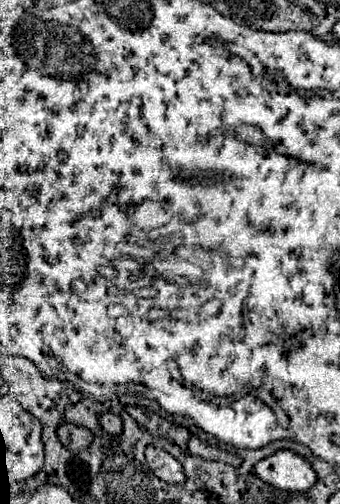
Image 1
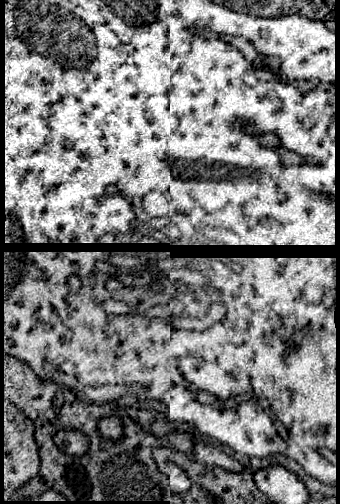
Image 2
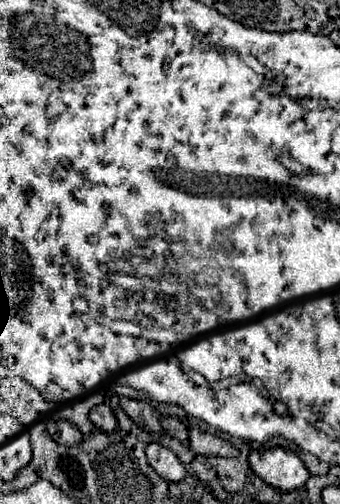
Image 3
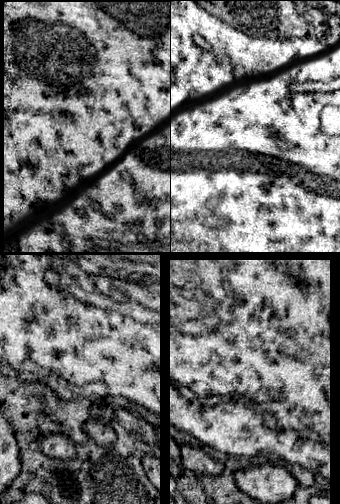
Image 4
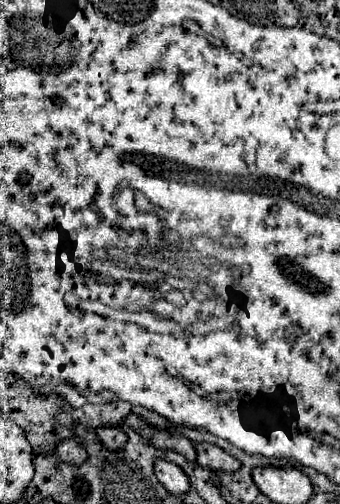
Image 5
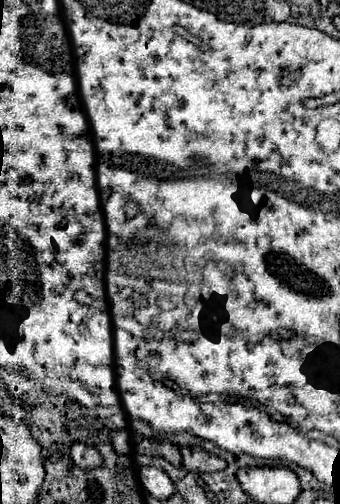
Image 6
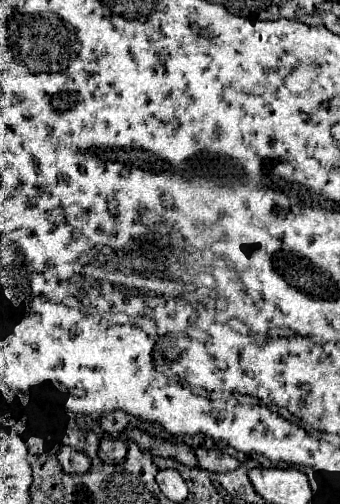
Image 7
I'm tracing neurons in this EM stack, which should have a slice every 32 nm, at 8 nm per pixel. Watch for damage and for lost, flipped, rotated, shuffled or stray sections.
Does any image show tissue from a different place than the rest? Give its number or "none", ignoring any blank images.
none

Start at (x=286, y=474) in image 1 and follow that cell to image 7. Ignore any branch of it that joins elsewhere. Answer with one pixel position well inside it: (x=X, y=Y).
(x=288, y=490)

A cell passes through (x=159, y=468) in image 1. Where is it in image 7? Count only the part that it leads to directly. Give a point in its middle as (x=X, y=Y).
(x=173, y=485)

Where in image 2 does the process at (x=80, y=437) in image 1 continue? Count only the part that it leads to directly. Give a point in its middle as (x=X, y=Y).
(x=72, y=442)

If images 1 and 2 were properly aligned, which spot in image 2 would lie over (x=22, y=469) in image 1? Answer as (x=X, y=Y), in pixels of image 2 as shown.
(x=16, y=471)

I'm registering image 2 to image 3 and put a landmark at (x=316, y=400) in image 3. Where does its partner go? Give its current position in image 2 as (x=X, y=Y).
(x=318, y=425)

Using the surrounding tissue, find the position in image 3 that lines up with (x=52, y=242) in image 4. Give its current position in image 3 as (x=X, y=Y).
(x=65, y=276)

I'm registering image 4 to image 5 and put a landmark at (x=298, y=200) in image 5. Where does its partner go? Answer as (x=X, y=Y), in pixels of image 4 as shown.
(x=295, y=178)

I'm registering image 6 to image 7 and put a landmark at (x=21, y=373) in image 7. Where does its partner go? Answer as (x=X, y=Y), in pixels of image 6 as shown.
(x=34, y=369)

